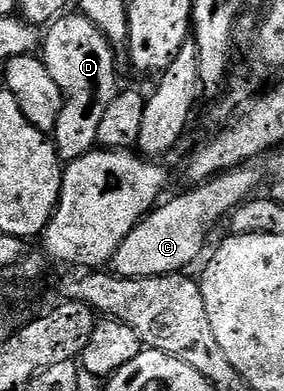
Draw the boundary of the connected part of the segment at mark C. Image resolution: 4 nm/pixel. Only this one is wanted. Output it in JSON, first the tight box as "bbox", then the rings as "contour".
{"bbox":[111,162,261,280],"contour":[[[250,162],[230,172],[220,172],[202,184],[186,187],[186,192],[179,193],[174,200],[158,203],[133,227],[131,234],[119,242],[111,261],[112,271],[125,280],[184,273],[188,264],[200,258],[209,231],[258,191],[261,172],[257,166]]]}

